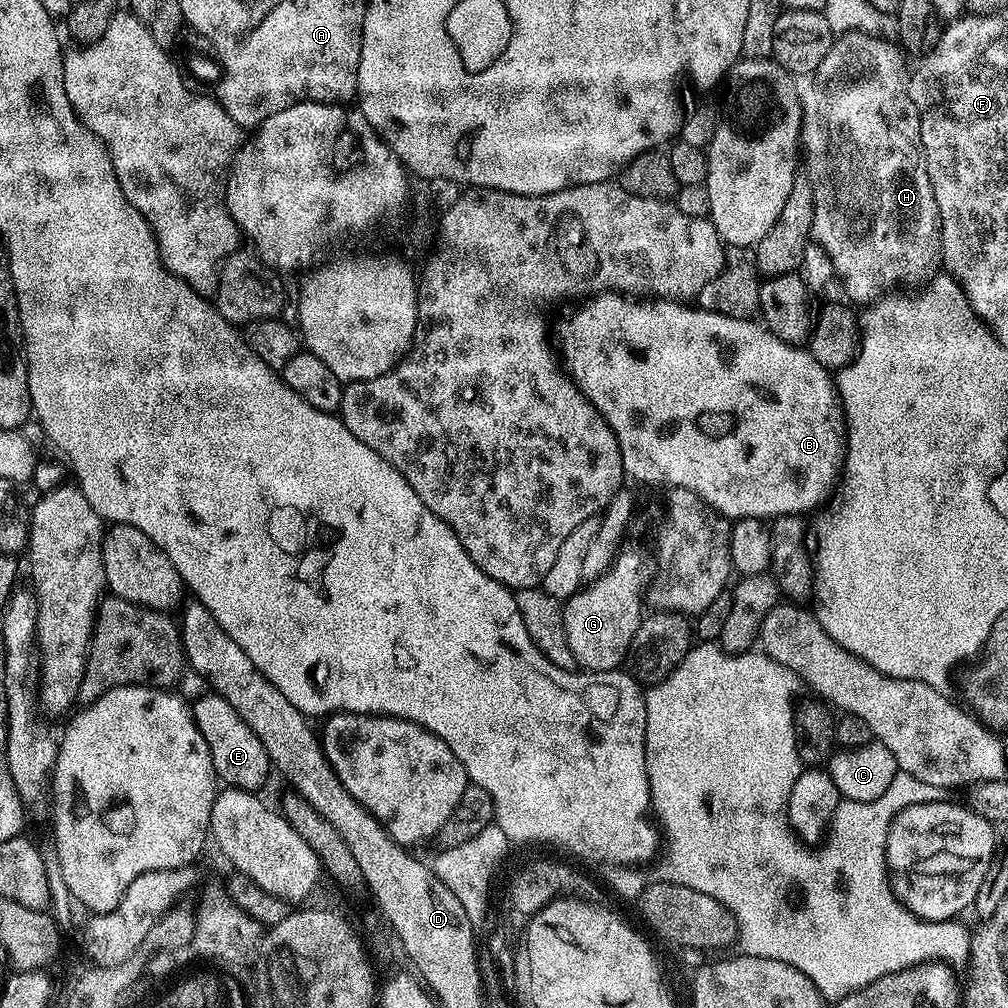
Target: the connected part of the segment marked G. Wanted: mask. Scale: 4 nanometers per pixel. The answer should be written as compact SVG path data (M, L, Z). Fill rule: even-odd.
M625 547L616 553L612 567L602 574L591 586L581 587L563 605L566 638L577 665L589 673L614 672L629 659L634 634L644 621L646 593L654 580L654 571L644 561L636 548Z

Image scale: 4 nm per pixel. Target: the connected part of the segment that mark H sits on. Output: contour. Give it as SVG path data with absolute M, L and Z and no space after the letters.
M849 32L837 35L832 41L826 58L822 58L822 62L807 81L807 84L809 83L808 89L803 89L800 97L800 106L804 110L804 121L800 123L802 156L803 159L804 156L808 159L808 168L812 171L810 188L814 193L814 203L816 205L812 215L811 239L819 245L824 255L831 260L835 279L838 284L844 287L845 294L849 296L847 299L853 305L860 304L859 306L875 304L880 297L889 295L893 290L899 289L896 288L899 284L923 285L942 264L940 215L938 214L938 202L934 202L934 190L930 186L930 174L924 157L924 147L920 137L920 115L908 93L906 68L904 72L905 53L899 47L897 48L890 41L883 40L880 34Z

